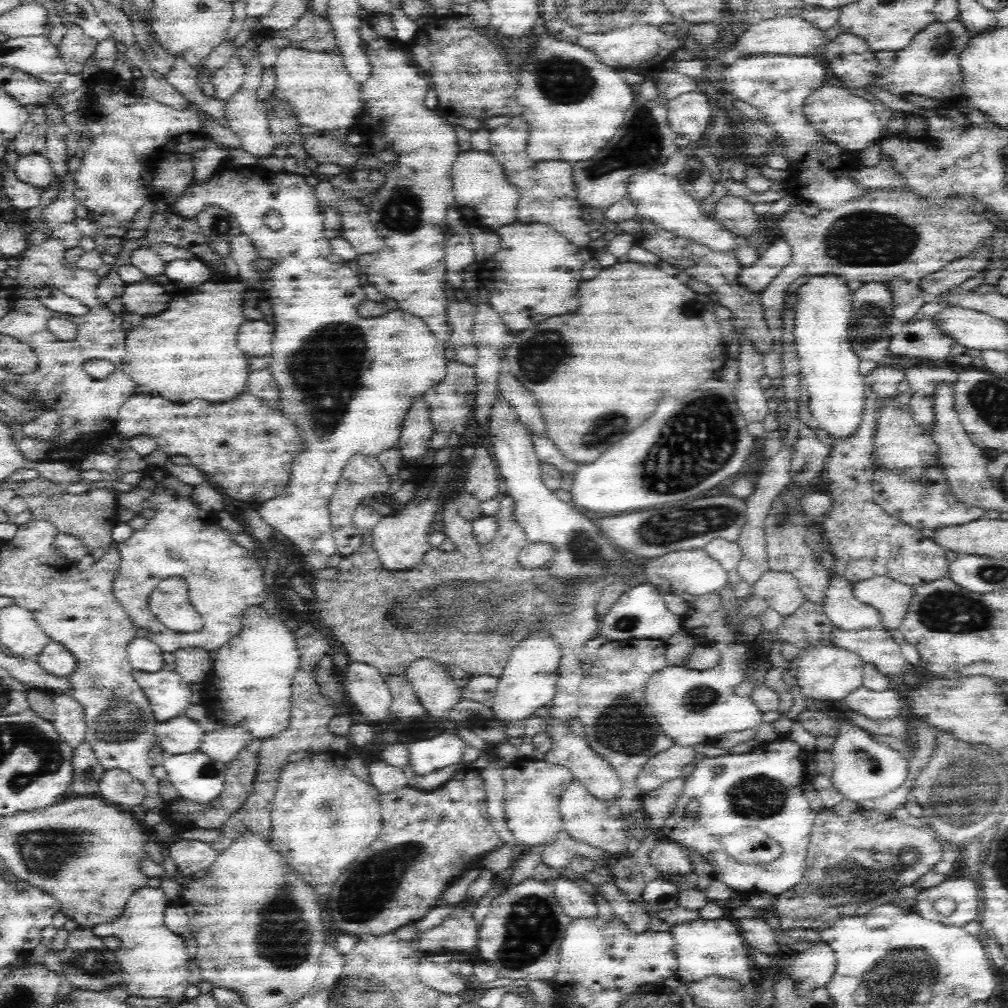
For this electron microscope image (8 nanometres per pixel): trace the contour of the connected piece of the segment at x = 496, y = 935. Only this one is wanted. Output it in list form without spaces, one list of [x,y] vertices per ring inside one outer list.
[[[530,878],[520,884],[507,885],[506,890],[497,898],[492,900],[490,911],[480,924],[478,936],[478,949],[476,957],[492,966],[498,971],[499,978],[510,978],[510,980],[544,980],[554,983],[558,970],[558,952],[564,939],[567,927],[571,919],[564,913],[555,896],[555,878],[550,880],[535,880]]]

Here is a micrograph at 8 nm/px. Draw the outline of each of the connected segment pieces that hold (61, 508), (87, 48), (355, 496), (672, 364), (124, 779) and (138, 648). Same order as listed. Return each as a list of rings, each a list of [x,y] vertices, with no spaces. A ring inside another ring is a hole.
[[[42,477],[23,481],[15,489],[15,496],[27,502],[27,509],[32,514],[32,519],[44,520],[56,527],[58,534],[67,534],[82,539],[86,546],[87,554],[99,558],[106,553],[112,544],[112,530],[120,523],[118,518],[117,495],[114,491],[92,488],[86,492],[71,495],[66,492],[66,487],[54,484]]]
[[[68,21],[62,23],[67,31],[60,40],[57,50],[60,59],[64,61],[67,74],[88,75],[86,62],[95,54],[99,43],[88,37],[78,24]]]
[[[354,455],[348,460],[328,503],[336,553],[342,556],[352,554],[362,544],[362,533],[353,524],[354,511],[364,500],[372,500],[376,494],[388,492],[390,481],[391,476],[376,457]]]
[[[624,262],[616,264],[612,268],[602,270],[596,278],[580,284],[580,308],[574,314],[554,316],[552,320],[544,320],[528,332],[521,332],[511,336],[504,350],[504,370],[512,373],[524,388],[531,390],[534,399],[540,407],[542,418],[546,420],[546,436],[555,444],[556,449],[571,462],[578,464],[590,464],[595,462],[602,452],[608,451],[608,446],[622,440],[628,432],[636,430],[648,416],[652,416],[664,396],[676,396],[682,398],[694,390],[700,388],[700,384],[708,378],[712,378],[718,370],[722,370],[727,361],[726,351],[723,344],[723,336],[720,332],[720,325],[714,313],[715,300],[710,295],[697,293],[688,285],[678,282],[674,276],[666,276],[656,264],[634,264]]]
[[[106,770],[100,776],[100,798],[108,804],[130,810],[145,800],[145,786],[122,770]]]
[[[136,637],[127,646],[127,659],[133,670],[160,672],[165,664],[163,650],[145,637]]]

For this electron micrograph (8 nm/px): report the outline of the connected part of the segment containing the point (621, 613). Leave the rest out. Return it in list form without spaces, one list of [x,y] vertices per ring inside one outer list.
[[[652,584],[629,586],[610,610],[600,617],[599,634],[608,641],[626,639],[660,639],[666,641],[683,628],[683,617],[672,613],[664,603],[663,595]]]

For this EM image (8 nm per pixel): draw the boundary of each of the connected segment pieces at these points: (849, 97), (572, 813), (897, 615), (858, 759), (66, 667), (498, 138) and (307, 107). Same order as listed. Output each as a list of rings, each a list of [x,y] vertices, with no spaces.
[[[822,84],[808,96],[803,111],[810,127],[820,132],[824,139],[852,152],[857,153],[867,146],[876,145],[885,137],[884,126],[879,121],[874,105],[854,95],[852,90],[843,85]]]
[[[571,779],[560,798],[559,807],[563,830],[573,838],[574,843],[596,847],[609,854],[624,854],[626,851],[632,853],[633,844],[627,836],[618,802],[612,806],[605,806],[583,787],[581,780]]]
[[[872,575],[853,584],[855,597],[876,608],[882,615],[882,626],[897,635],[897,628],[902,624],[912,602],[914,593],[907,586],[882,575]]]
[[[836,718],[838,734],[831,750],[834,764],[830,777],[834,788],[852,802],[864,802],[872,798],[886,796],[903,786],[908,778],[908,762],[902,758],[898,750],[892,750],[888,744],[879,742],[860,727]]]
[[[50,641],[36,656],[39,666],[49,675],[70,677],[77,668],[76,657],[60,642]]]
[[[520,118],[512,120],[510,124],[499,126],[489,131],[490,148],[488,152],[503,166],[506,180],[514,186],[518,193],[516,218],[522,224],[540,223],[551,226],[567,238],[574,246],[587,247],[591,237],[582,219],[583,206],[576,199],[576,191],[572,190],[573,167],[566,162],[534,162],[526,156],[526,142],[528,140],[528,124]]]
[[[287,47],[281,50],[273,67],[276,74],[274,95],[290,105],[290,111],[302,125],[320,132],[355,128],[361,114],[362,89],[349,75],[342,54]]]

